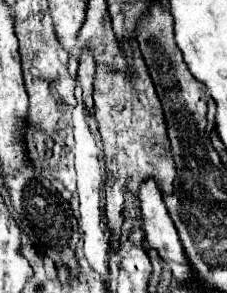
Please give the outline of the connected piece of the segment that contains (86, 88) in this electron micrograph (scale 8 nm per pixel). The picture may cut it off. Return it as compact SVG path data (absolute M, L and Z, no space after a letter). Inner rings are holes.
M82 48L80 54L80 66L78 66L78 82L82 84L82 94L84 94L84 104L92 108L92 92L94 92L94 74L96 74L96 64L86 48Z

